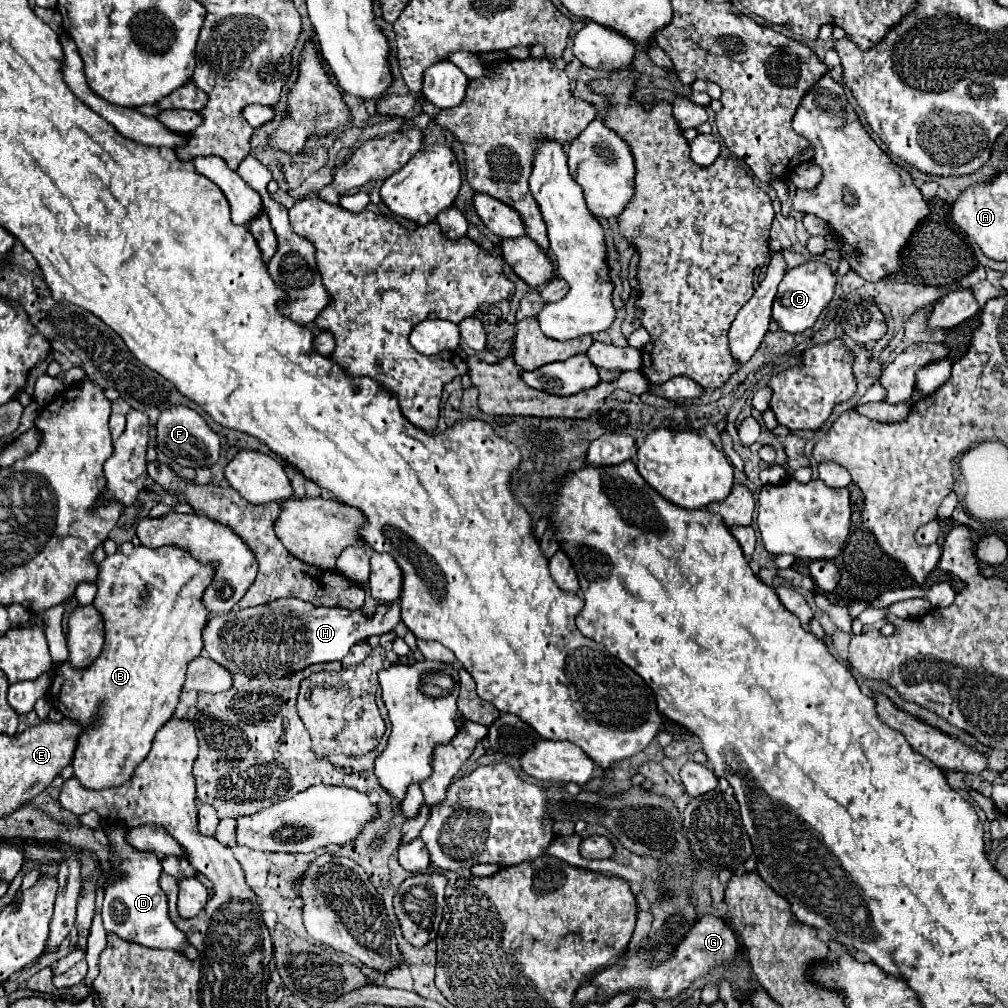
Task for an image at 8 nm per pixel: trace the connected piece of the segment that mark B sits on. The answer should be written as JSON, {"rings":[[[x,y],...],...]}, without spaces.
{"rings":[[[125,542],[113,556],[107,556],[99,564],[97,596],[93,606],[103,616],[105,624],[103,650],[85,670],[73,670],[67,662],[59,664],[51,684],[51,690],[57,690],[57,694],[49,696],[53,706],[61,710],[63,716],[69,716],[85,726],[73,756],[73,776],[85,788],[101,790],[129,782],[135,768],[149,754],[157,730],[171,720],[185,682],[185,668],[201,654],[203,648],[201,630],[209,614],[203,610],[201,594],[211,578],[213,566],[195,562],[189,552],[177,550],[175,546],[152,549]]]}

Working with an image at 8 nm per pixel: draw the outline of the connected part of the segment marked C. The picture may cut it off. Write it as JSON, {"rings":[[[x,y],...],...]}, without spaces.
{"rings":[[[805,262],[785,274],[779,284],[779,292],[773,302],[773,320],[779,324],[779,330],[789,334],[803,332],[815,324],[823,308],[829,304],[835,290],[835,276],[823,262]]]}

